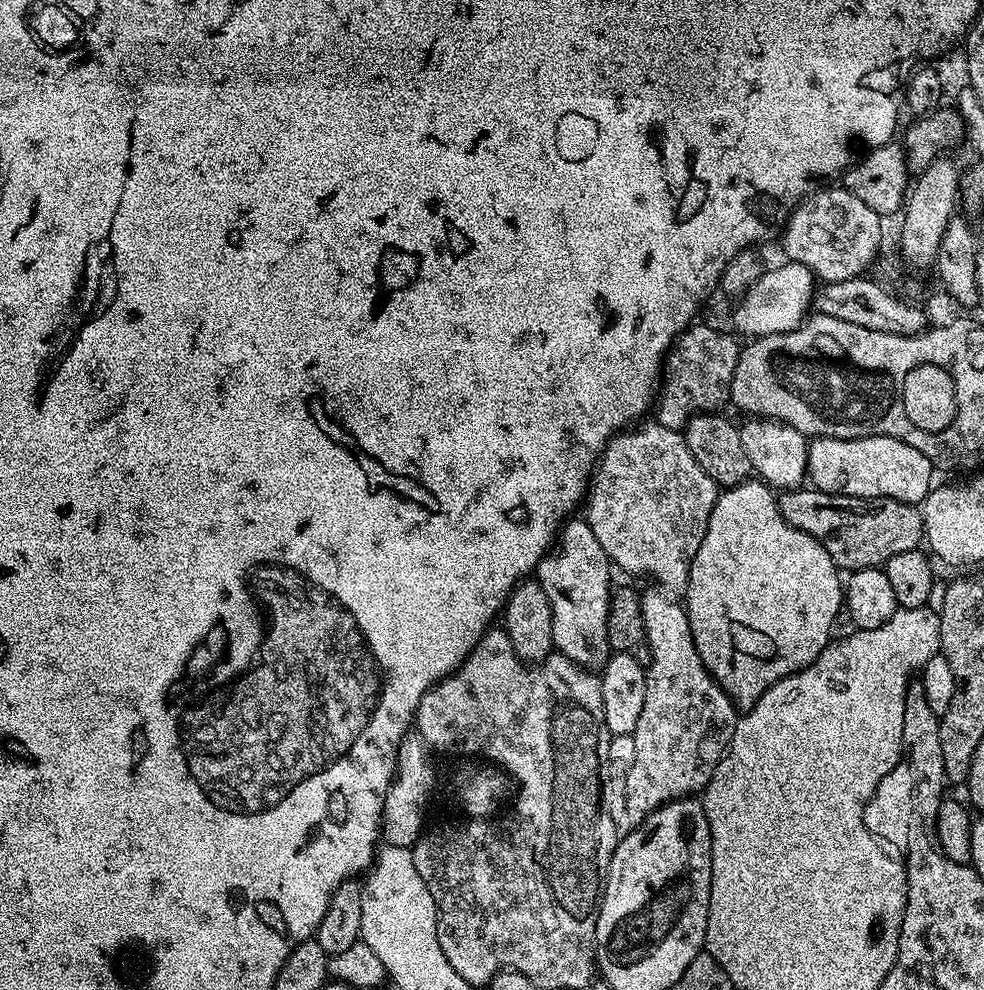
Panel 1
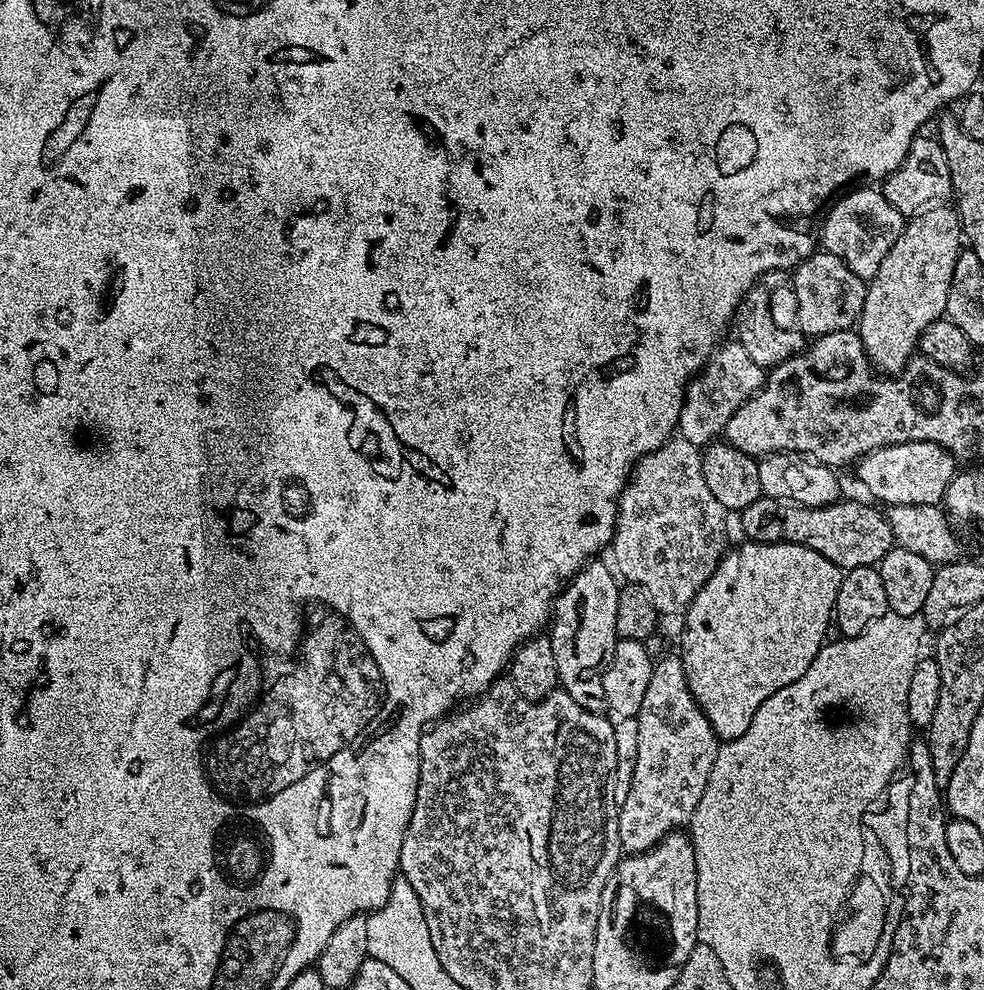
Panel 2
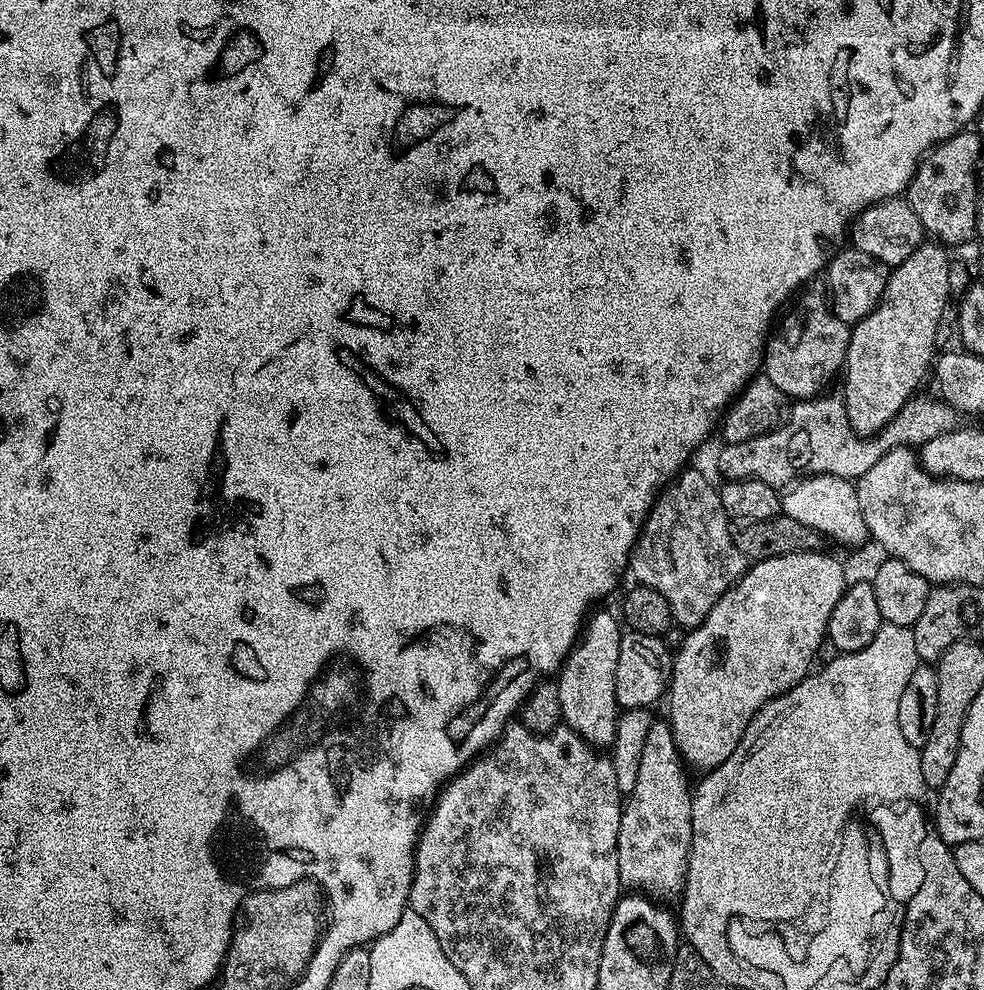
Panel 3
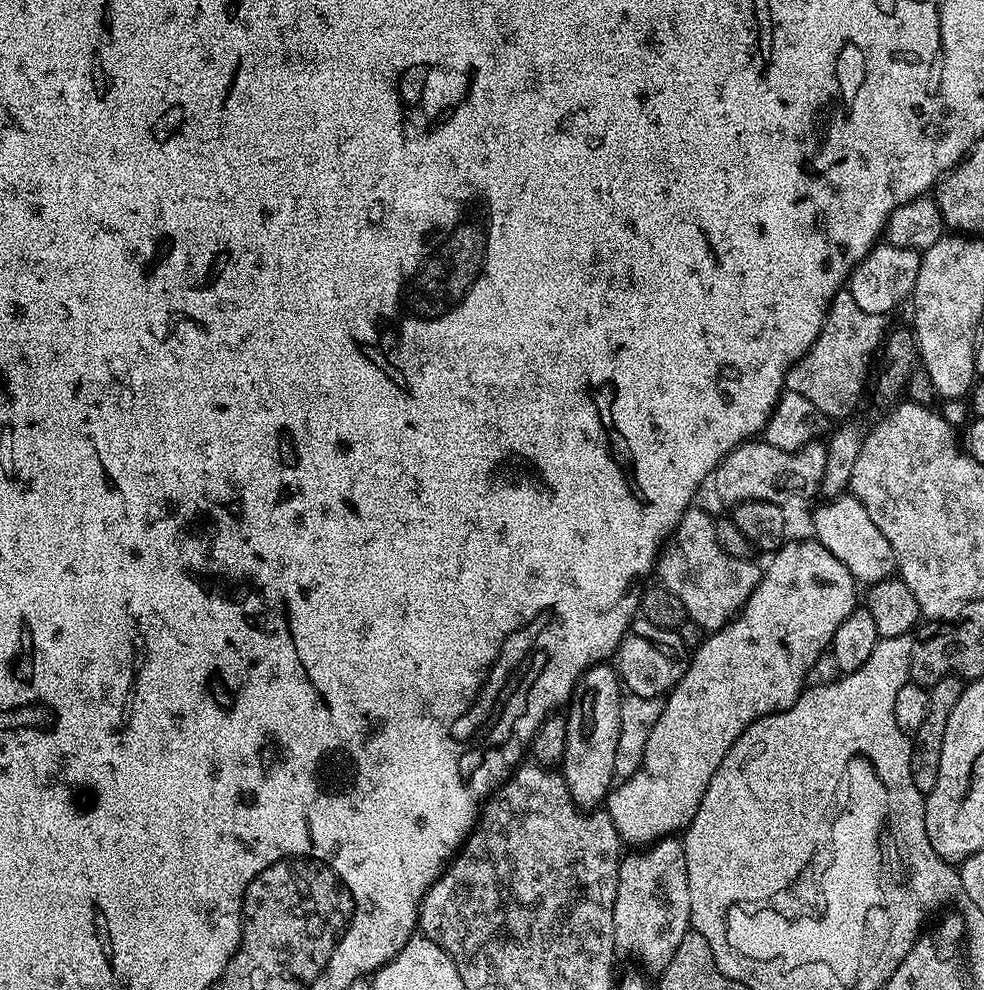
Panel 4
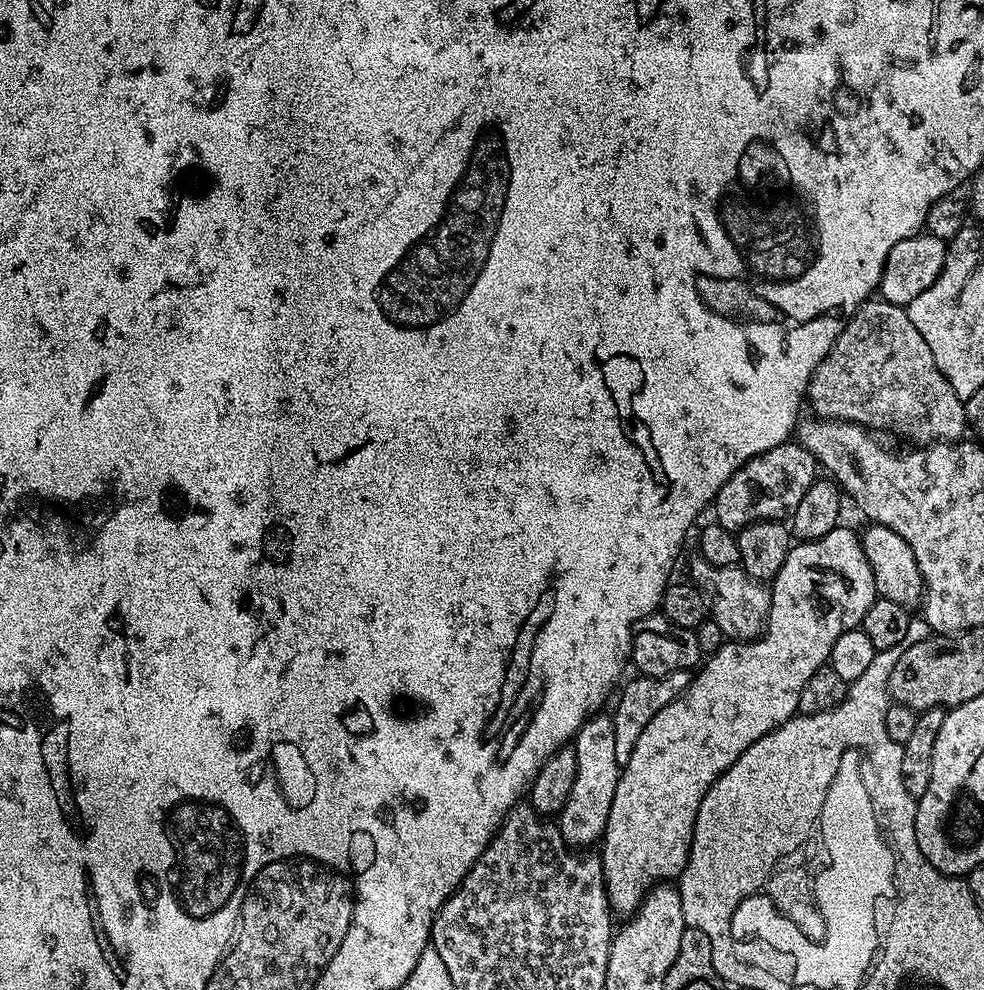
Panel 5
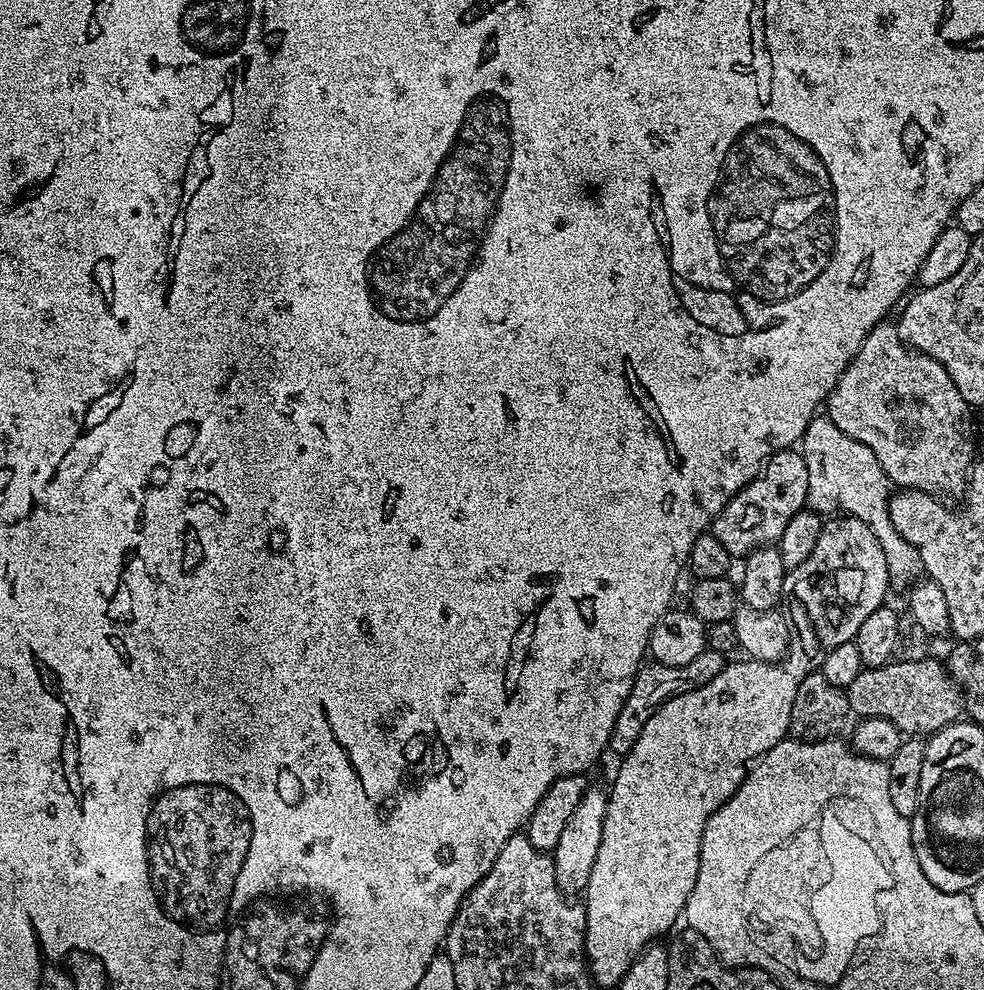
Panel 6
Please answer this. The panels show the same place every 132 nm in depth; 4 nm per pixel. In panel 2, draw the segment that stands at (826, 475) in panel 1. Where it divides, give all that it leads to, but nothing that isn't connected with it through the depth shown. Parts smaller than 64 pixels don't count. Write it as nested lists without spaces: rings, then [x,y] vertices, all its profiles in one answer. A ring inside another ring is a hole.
[[[902,442],[879,448],[869,456],[862,457],[855,465],[854,471],[857,478],[868,487],[869,494],[873,496],[869,497],[881,505],[939,505],[944,499],[950,482],[956,476],[958,461],[948,449],[934,442]]]

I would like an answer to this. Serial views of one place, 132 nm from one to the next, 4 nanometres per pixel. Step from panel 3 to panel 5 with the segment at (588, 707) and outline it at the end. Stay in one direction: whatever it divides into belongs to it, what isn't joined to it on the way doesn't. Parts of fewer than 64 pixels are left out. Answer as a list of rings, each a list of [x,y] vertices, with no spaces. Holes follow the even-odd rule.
[[[597,714],[576,731],[574,741],[578,758],[578,774],[574,774],[574,786],[570,786],[570,798],[558,814],[560,833],[568,847],[588,850],[591,844],[599,845],[604,838],[606,822],[610,818],[610,806],[614,803],[614,790],[622,766],[614,758],[614,722],[611,715]]]

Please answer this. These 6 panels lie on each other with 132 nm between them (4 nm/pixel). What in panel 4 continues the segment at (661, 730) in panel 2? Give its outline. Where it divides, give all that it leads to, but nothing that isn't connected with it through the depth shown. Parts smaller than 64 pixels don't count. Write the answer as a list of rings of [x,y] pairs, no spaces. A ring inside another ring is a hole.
[[[665,838],[657,840],[656,843],[641,847],[639,850],[632,852],[623,857],[620,861],[620,869],[618,870],[618,890],[614,898],[614,942],[617,949],[621,953],[629,952],[642,967],[645,973],[653,972],[659,974],[664,971],[666,966],[670,966],[670,958],[674,958],[674,950],[678,950],[678,946],[682,942],[682,938],[690,931],[692,919],[690,918],[690,878],[686,878],[686,854],[684,853],[684,842],[680,838]]]

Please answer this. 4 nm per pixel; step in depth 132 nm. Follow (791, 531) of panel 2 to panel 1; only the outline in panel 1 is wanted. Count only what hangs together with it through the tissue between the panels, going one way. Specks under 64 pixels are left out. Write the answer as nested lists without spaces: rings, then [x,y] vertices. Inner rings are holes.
[[[812,486],[779,493],[780,513],[790,526],[810,534],[830,554],[837,569],[879,568],[894,554],[921,547],[924,513],[915,504],[898,502],[885,496],[839,496]]]

